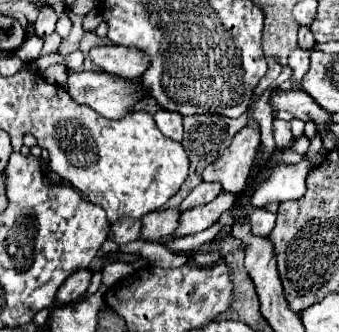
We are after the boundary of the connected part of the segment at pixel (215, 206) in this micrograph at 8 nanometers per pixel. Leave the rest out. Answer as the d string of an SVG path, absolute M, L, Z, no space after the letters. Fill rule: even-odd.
M220 192L216 200L212 200L210 204L202 204L196 206L192 210L186 210L180 218L178 218L178 228L174 232L174 238L182 238L188 234L198 234L202 230L206 230L208 226L212 226L220 214L224 214L226 210L230 210L234 206L236 198L230 192Z

